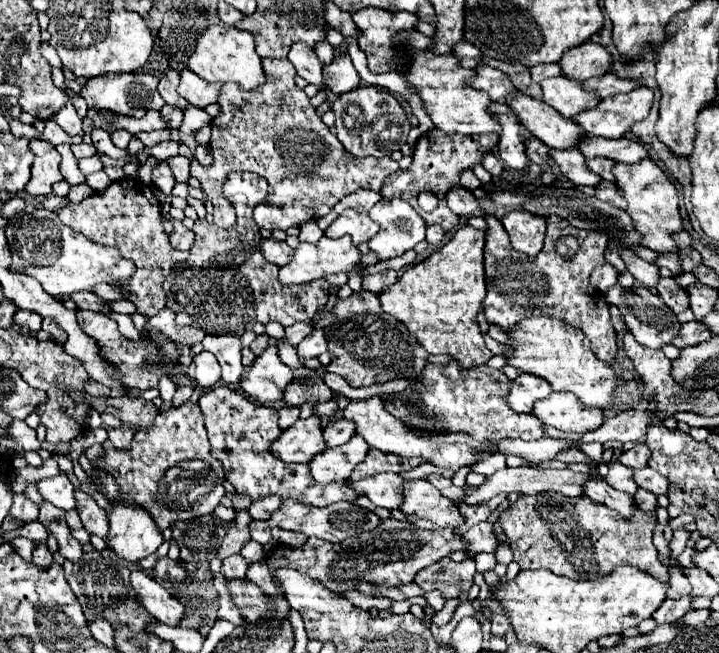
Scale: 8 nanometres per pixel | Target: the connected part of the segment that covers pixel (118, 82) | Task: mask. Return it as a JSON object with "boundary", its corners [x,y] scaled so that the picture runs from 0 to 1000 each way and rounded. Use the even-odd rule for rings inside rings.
{"boundary":[[[143,113],[138,119],[124,119],[121,129],[113,135],[113,147],[118,150],[121,162],[135,168],[135,175],[146,184],[160,175],[196,181],[204,168],[224,168],[229,159],[229,153],[218,141],[218,129],[221,119],[210,113]]]}

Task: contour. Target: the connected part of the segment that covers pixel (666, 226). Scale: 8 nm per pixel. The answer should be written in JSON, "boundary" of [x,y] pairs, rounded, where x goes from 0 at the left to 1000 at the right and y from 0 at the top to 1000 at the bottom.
{"boundary":[[[894,242],[886,251],[855,251],[853,266],[866,303],[872,306],[872,328],[880,334],[883,352],[894,361],[892,377],[911,386],[942,386],[942,374],[936,371],[933,358],[950,352],[944,328],[944,297],[925,263],[908,245]]]}

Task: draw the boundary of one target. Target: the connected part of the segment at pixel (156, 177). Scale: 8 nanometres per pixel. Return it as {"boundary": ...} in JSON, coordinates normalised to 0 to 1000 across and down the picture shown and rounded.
{"boundary":[[[221,248],[221,251],[216,251],[210,273],[213,273],[213,282],[216,282],[227,297],[232,297],[232,300],[238,297],[241,285],[243,285],[243,273],[241,273],[241,266],[238,266],[232,248]]]}

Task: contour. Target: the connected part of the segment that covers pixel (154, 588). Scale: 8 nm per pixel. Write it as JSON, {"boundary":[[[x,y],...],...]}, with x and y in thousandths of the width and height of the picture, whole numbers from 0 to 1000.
{"boundary":[[[199,873],[182,876],[182,894],[191,904],[193,922],[204,937],[210,937],[221,953],[232,959],[249,959],[257,940],[257,928],[246,916],[235,913],[232,904]]]}

